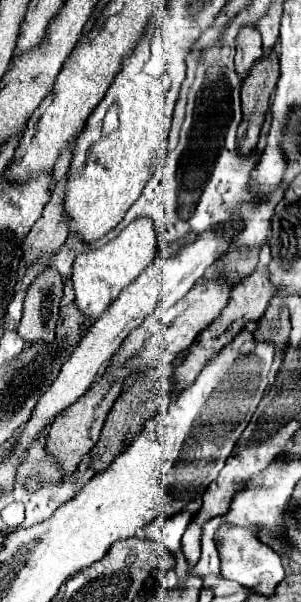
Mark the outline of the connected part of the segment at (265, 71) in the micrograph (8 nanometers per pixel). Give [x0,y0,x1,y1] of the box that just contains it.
[237,52,279,154]

